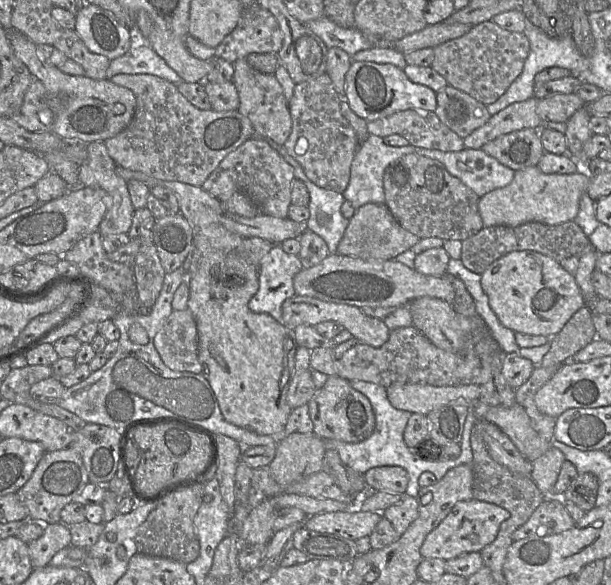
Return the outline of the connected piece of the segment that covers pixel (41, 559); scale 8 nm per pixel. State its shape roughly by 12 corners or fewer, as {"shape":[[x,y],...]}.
{"shape":[[46,524],[27,545],[33,569],[48,566],[71,545],[69,527]]}

